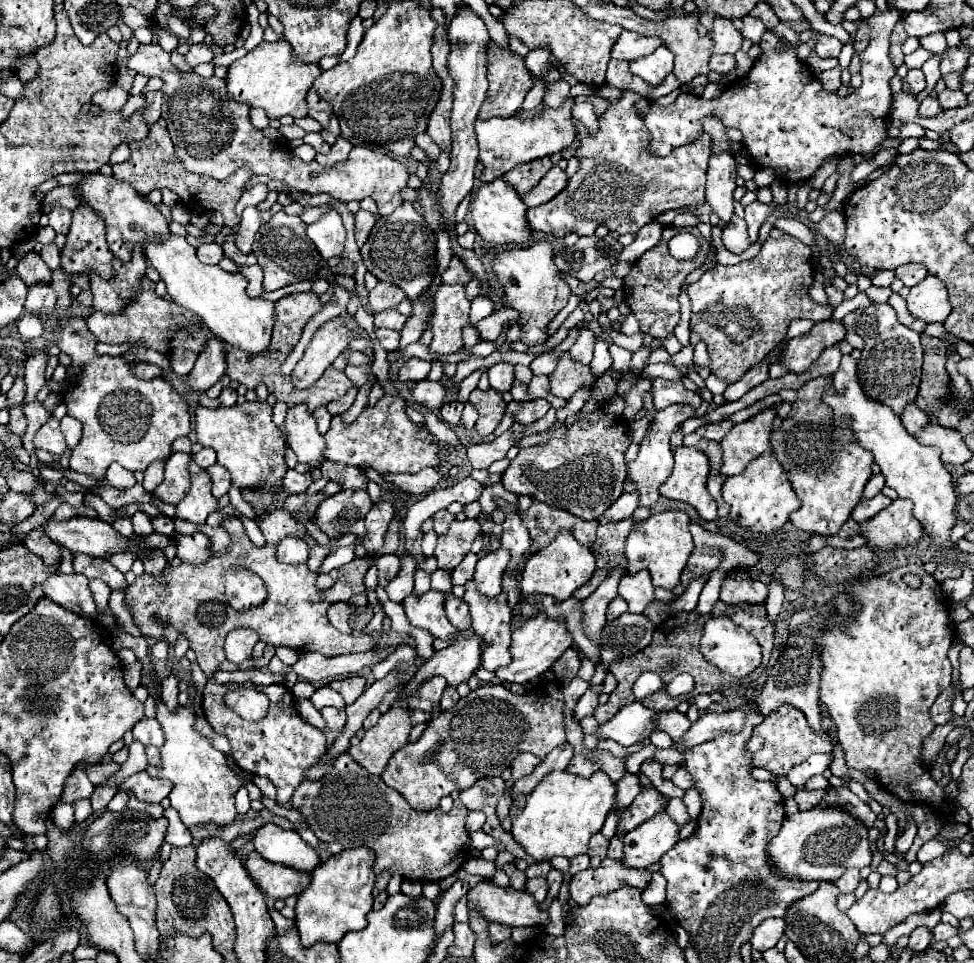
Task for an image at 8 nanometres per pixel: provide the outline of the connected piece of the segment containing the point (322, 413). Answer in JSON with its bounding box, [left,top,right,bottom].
[312,408,332,434]

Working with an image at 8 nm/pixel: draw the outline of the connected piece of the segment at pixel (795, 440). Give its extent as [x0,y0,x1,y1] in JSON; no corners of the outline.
[772,376,874,536]

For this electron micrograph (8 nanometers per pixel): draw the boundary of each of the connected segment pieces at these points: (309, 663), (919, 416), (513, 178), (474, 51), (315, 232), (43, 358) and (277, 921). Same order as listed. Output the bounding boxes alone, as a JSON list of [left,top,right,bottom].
[[292,646,398,682],[900,402,930,436],[504,156,552,196],[442,6,490,226],[306,210,346,260],[20,352,48,408],[270,910,294,934]]

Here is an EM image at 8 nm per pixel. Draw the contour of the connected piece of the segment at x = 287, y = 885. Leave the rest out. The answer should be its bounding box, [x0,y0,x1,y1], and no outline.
[246,852,312,898]

